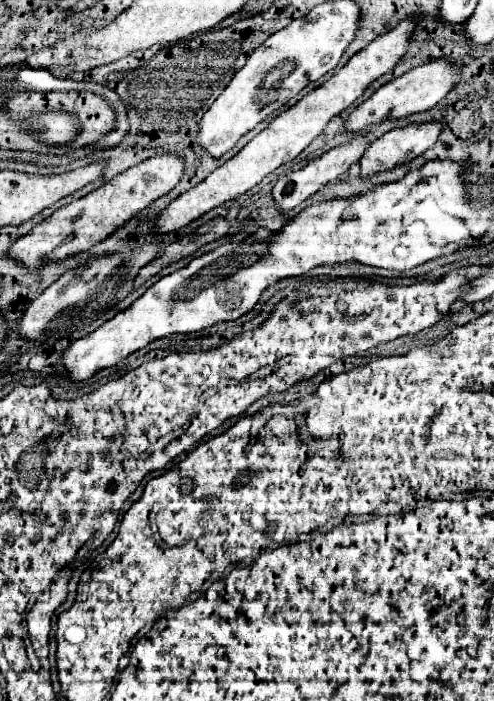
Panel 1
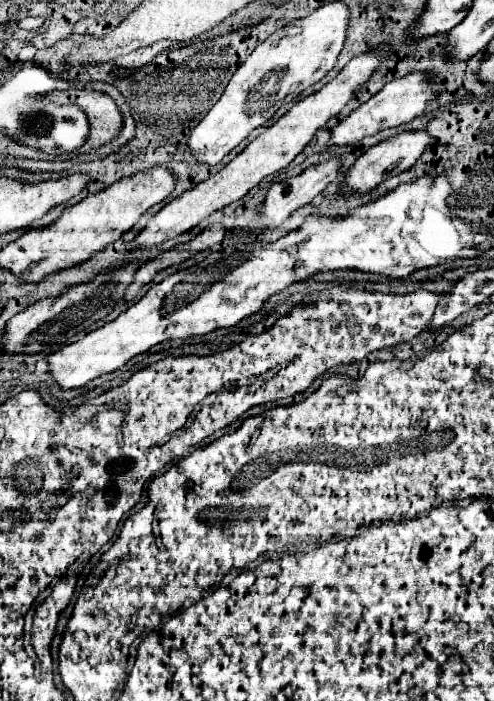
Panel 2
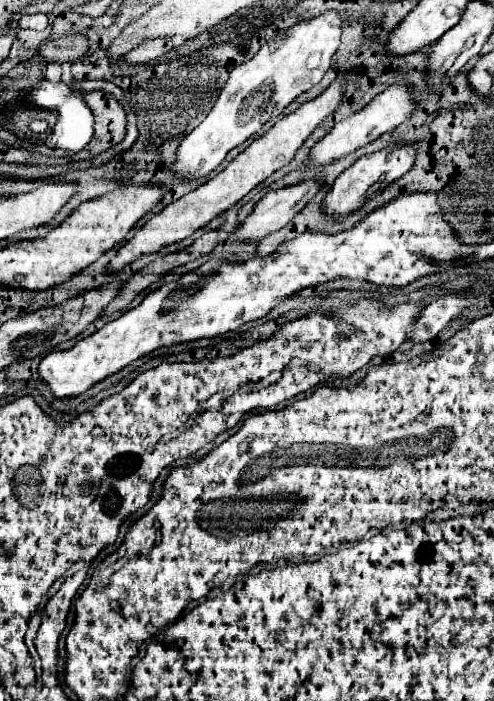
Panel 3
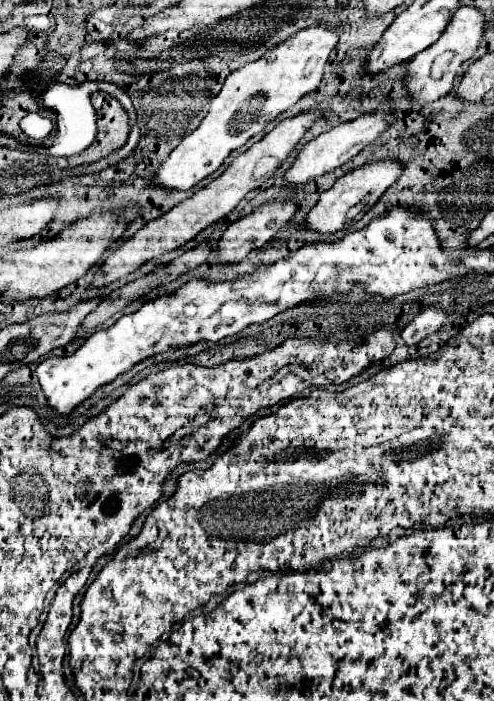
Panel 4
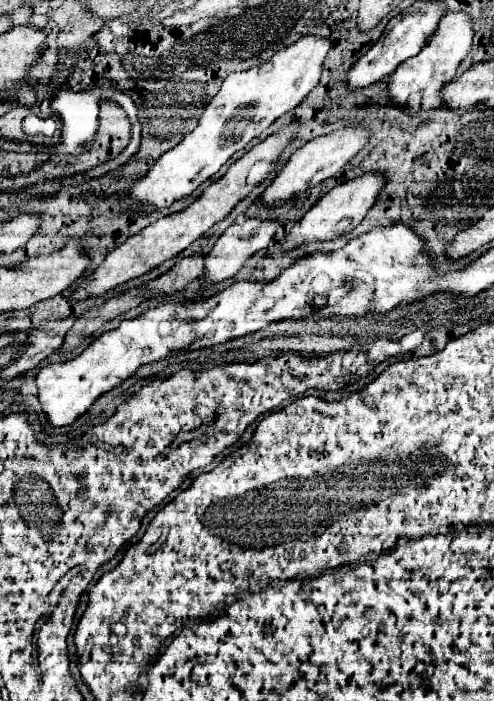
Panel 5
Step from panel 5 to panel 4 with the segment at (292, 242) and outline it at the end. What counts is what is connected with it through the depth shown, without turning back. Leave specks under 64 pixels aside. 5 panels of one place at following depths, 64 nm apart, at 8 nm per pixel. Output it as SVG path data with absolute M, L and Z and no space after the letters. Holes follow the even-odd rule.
M380 160L380 162L364 164L364 166L348 172L346 176L338 178L338 182L330 190L320 194L320 200L308 212L304 226L308 230L320 232L320 234L332 234L332 232L338 232L338 230L348 230L378 202L378 198L400 176L402 170L404 170L402 164L396 162L396 160Z

